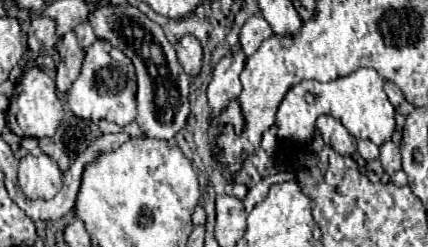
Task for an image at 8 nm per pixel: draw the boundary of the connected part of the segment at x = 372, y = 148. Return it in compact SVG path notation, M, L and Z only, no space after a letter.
M358 140L358 154L370 162L370 160L376 160L378 158L378 146L374 142L368 142L368 140Z

